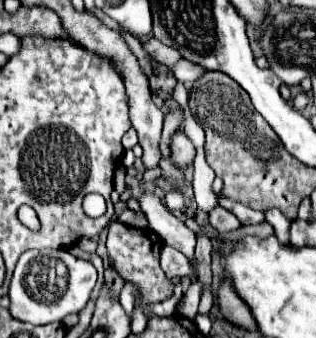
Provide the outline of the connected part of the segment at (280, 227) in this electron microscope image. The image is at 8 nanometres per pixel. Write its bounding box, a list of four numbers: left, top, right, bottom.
[266,208,290,244]

